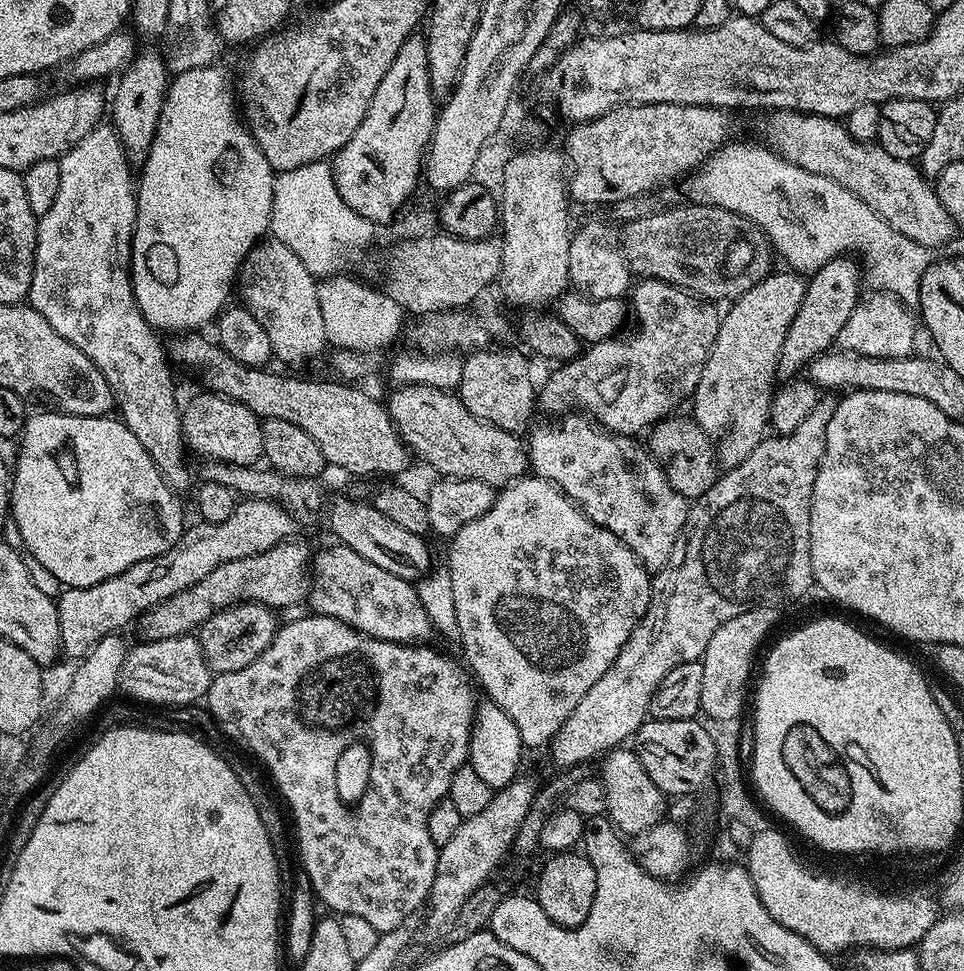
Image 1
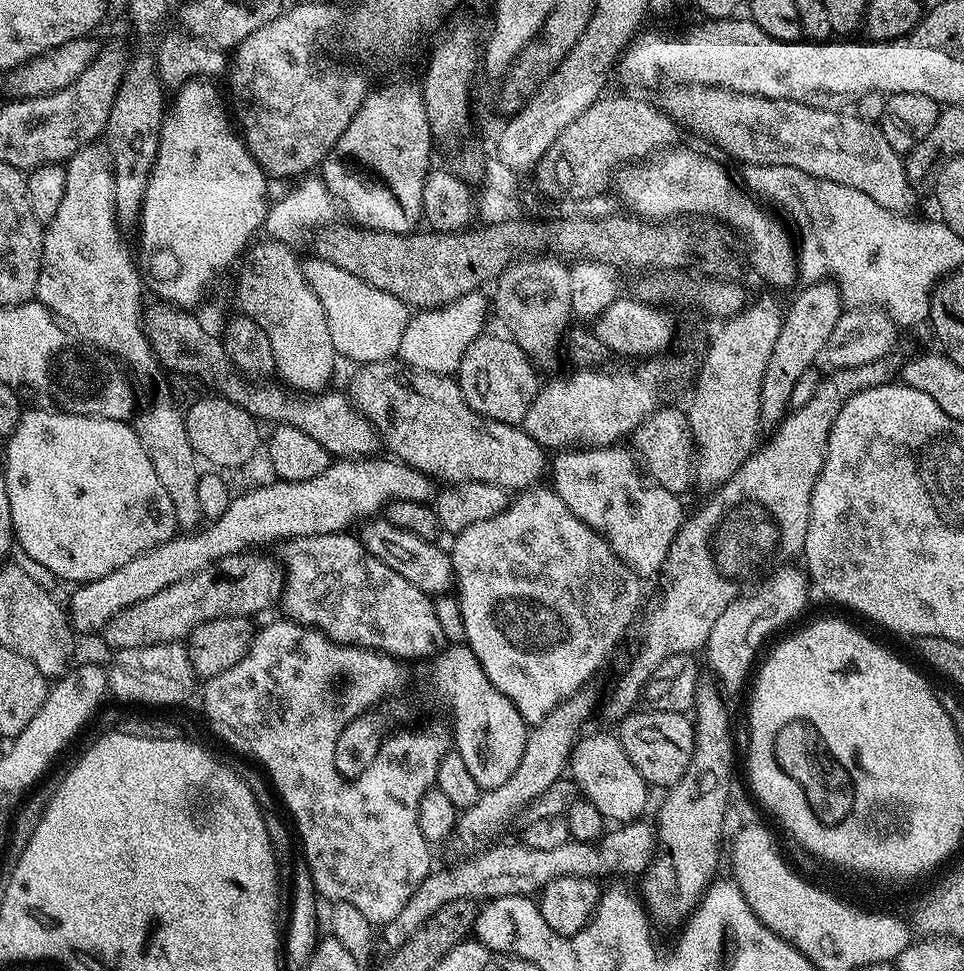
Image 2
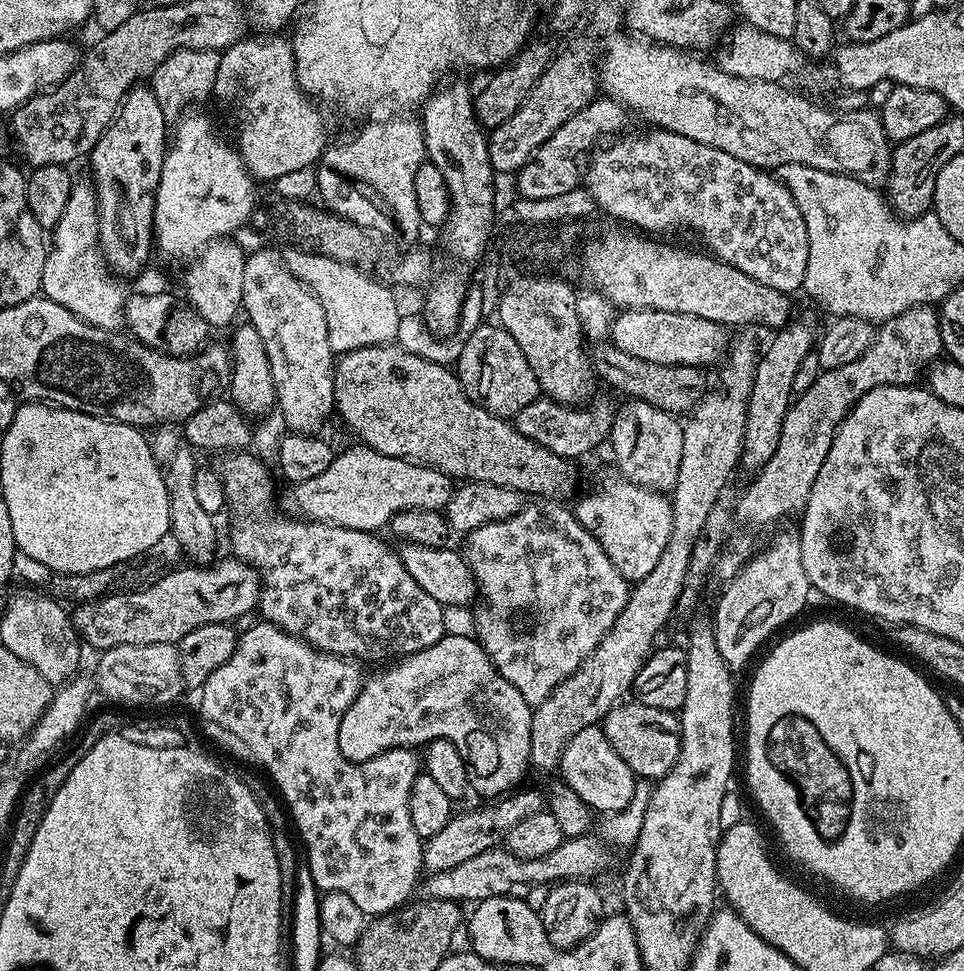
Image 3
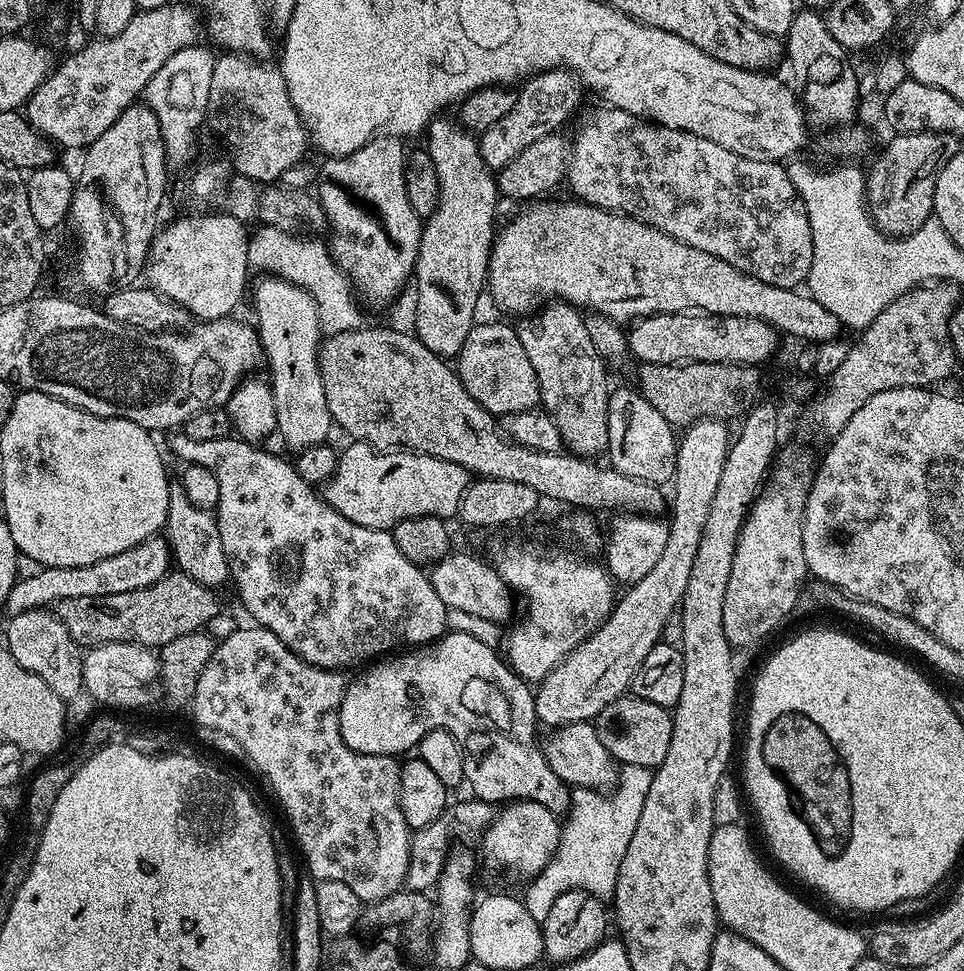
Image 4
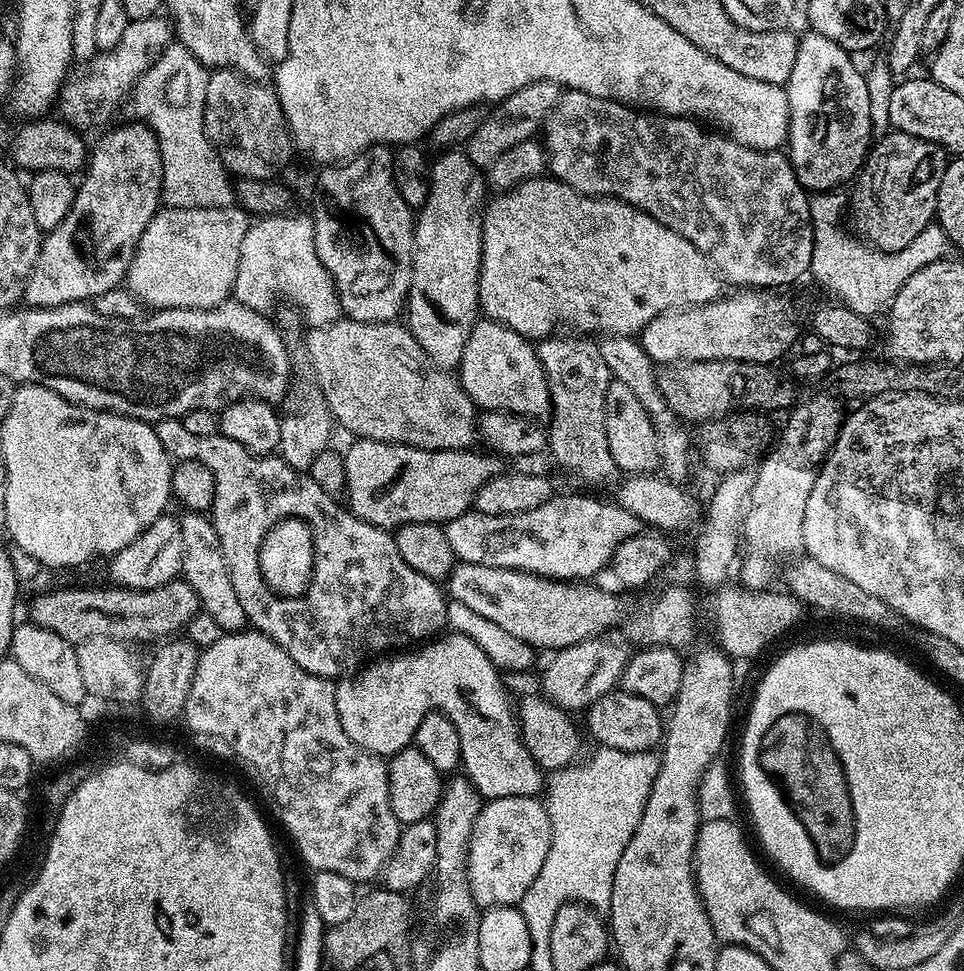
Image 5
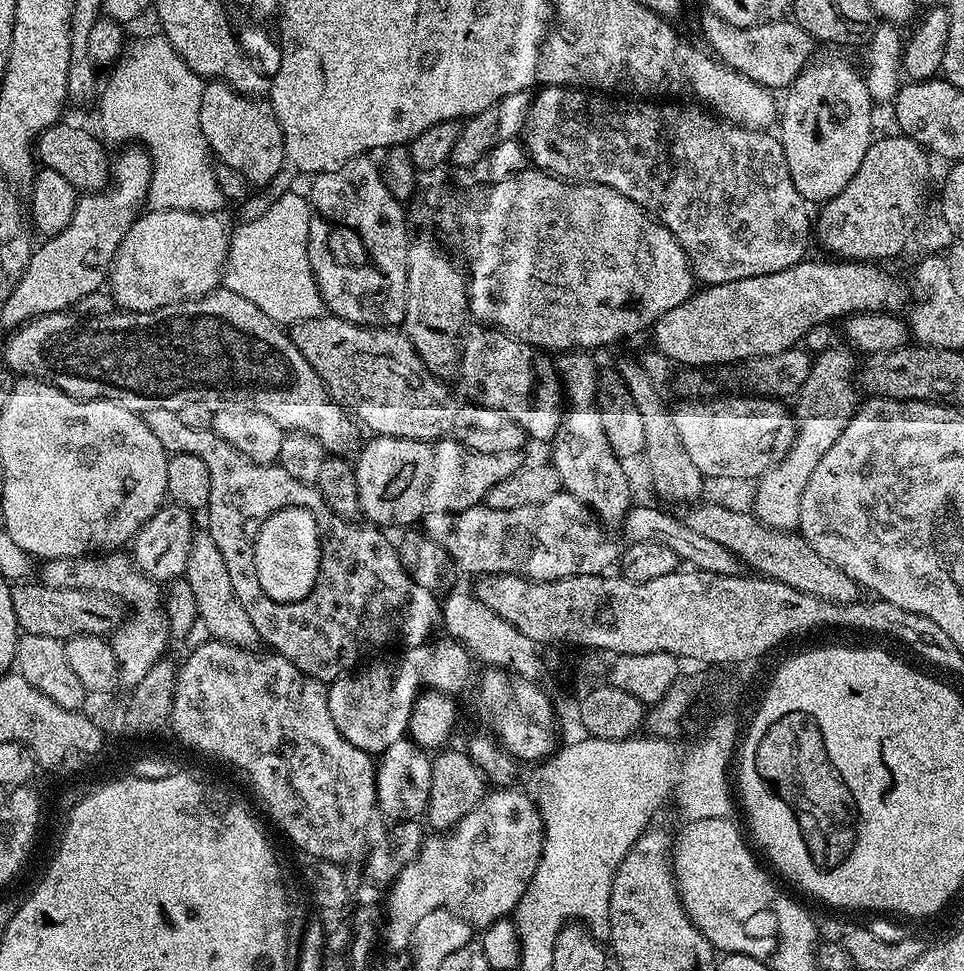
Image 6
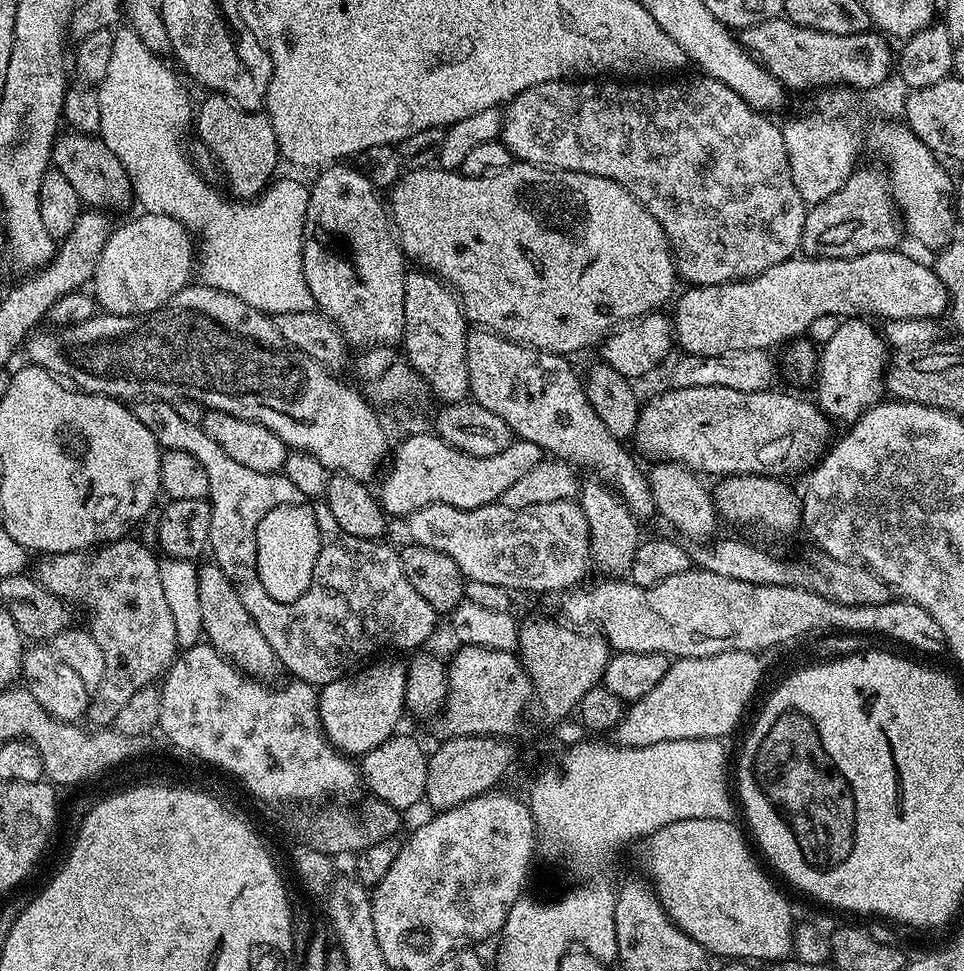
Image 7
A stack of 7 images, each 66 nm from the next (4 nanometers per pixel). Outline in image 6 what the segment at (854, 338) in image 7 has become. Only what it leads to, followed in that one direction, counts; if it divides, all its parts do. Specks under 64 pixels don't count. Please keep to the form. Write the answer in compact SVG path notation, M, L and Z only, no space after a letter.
M837 346L819 353L812 361L810 378L802 382L802 390L794 400L797 421L796 440L792 443L792 449L786 458L782 458L782 462L766 470L754 484L756 497L750 508L756 519L761 520L767 528L792 530L799 525L802 494L806 490L806 482L810 482L810 474L814 474L826 450L838 442L842 430L846 430L846 426L850 426L850 418L854 418L858 407L858 384L854 379L858 372L858 360L852 355L854 352L851 347Z

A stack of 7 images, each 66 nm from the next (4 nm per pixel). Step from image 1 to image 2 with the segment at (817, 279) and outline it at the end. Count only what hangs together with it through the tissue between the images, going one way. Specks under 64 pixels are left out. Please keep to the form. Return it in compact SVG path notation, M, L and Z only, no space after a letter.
M819 280L819 282L816 284L808 284L807 286L804 286L804 289L802 289L801 292L793 298L792 305L787 305L786 311L784 313L784 321L782 322L782 330L778 330L778 339L776 339L774 342L774 350L770 353L770 360L766 362L766 374L762 374L762 394L760 395L760 422L765 429L775 429L776 425L779 424L780 421L788 415L790 411L789 403L791 400L791 394L794 385L797 383L798 378L801 377L802 373L806 372L806 370L812 368L817 363L817 361L815 361L816 359L821 359L821 357L824 356L824 347L826 346L826 342L830 342L830 334L834 331L834 325L838 323L838 318L845 312L845 310L846 305L840 298L840 292L836 288L836 285L833 284L830 280Z

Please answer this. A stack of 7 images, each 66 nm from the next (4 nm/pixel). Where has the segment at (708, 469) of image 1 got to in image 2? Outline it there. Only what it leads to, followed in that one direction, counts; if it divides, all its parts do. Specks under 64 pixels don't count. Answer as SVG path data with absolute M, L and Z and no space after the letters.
M665 406L659 408L653 416L647 416L632 433L630 444L633 444L631 447L641 469L653 484L684 494L694 484L696 444L692 441L687 411L683 407L676 407L680 406Z

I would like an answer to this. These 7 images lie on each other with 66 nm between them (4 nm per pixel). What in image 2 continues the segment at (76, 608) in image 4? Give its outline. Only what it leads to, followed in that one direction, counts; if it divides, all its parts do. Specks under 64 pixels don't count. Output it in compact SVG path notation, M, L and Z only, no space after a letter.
M255 551L239 552L237 556L223 556L218 562L190 574L190 578L182 578L182 582L174 582L174 586L166 586L166 590L158 590L150 598L142 598L142 602L134 602L134 606L126 606L102 629L102 637L112 650L121 648L137 648L138 646L158 646L187 641L193 630L211 620L227 616L255 617L255 612L264 612L273 603L279 601L284 593L284 570L275 559L268 556L255 556Z

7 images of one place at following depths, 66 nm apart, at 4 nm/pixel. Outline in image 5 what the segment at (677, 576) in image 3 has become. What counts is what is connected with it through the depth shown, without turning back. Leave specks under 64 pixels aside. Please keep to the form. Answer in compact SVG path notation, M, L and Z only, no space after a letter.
M594 636L591 640L583 640L582 642L578 642L574 646L566 646L565 648L559 649L555 653L556 656L552 661L548 664L548 669L544 672L544 689L542 689L543 695L547 697L547 699L551 700L552 703L557 704L558 707L567 710L569 713L576 714L576 711L579 710L587 710L591 704L594 702L598 702L598 698L602 698L602 694L606 694L607 692L613 691L620 683L620 675L623 674L625 666L628 664L628 657L630 655L629 649L624 649L622 645L619 644L616 640L608 640L612 638L605 638L604 636Z

